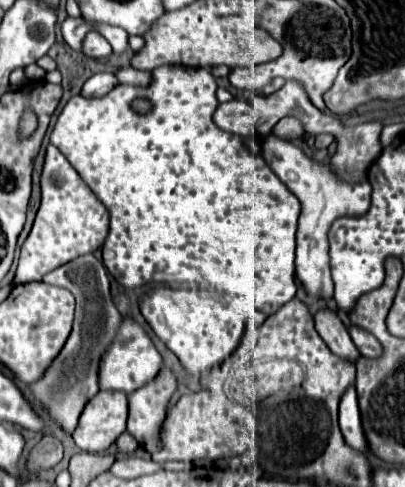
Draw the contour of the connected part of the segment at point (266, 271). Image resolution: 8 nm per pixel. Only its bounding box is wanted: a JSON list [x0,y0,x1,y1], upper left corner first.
[51,65,299,340]

